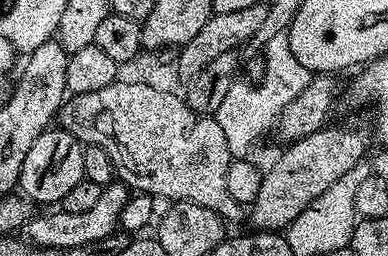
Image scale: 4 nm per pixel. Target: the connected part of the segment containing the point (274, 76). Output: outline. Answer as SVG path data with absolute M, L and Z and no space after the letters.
M288 32L279 33L268 40L263 52L265 58L265 74L258 85L248 85L244 79L233 82L233 86L227 91L223 103L219 103L219 111L216 119L219 127L223 127L223 135L227 135L227 147L230 154L237 159L245 159L250 156L249 148L257 145L265 137L265 132L276 126L279 115L307 87L311 80L311 74L295 54L291 52Z

